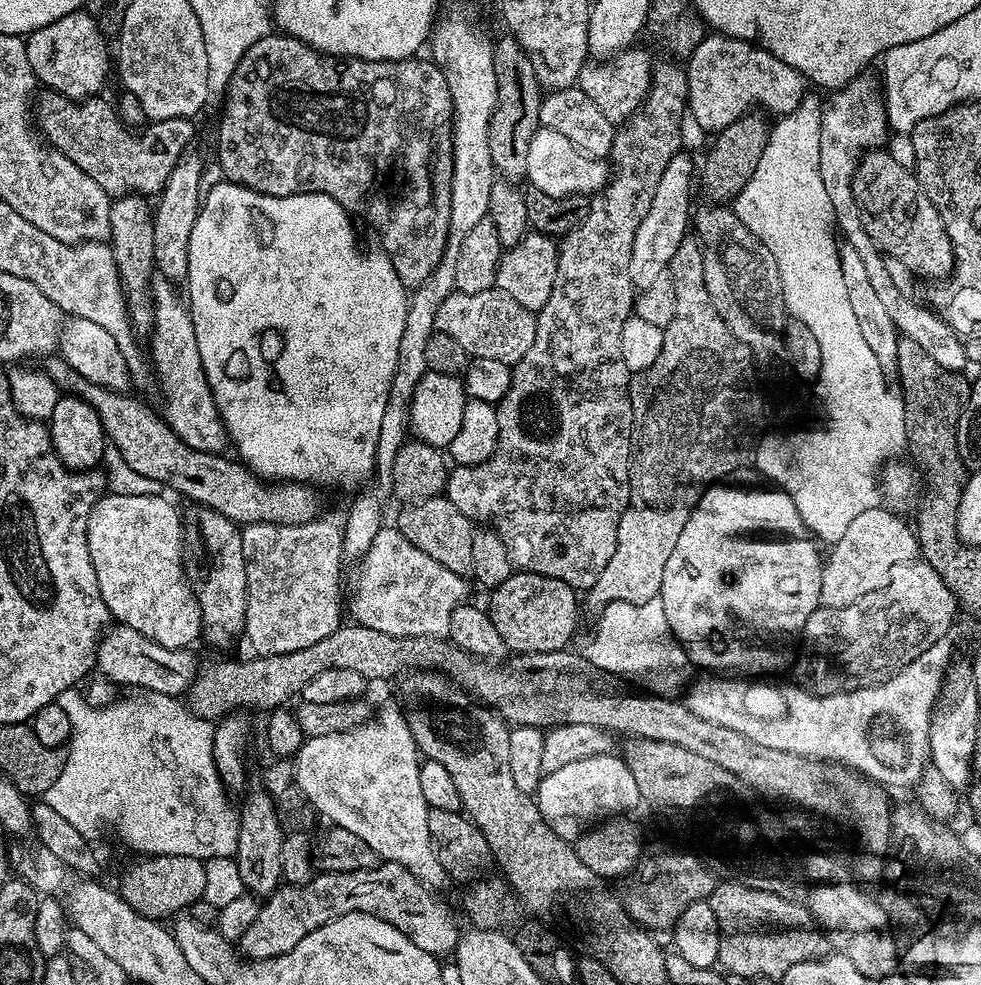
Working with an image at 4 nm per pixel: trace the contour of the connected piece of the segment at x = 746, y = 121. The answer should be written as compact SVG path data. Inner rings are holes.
M753 110L738 118L738 122L730 122L730 126L715 133L713 140L716 141L713 142L712 149L710 144L707 149L708 157L704 160L704 192L709 201L731 202L736 199L761 161L762 152L768 142L769 129L769 117Z

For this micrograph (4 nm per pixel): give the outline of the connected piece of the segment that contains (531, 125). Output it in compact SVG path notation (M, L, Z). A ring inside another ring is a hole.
M504 34L501 40L496 40L492 53L498 94L488 131L490 158L492 167L503 179L520 182L528 174L526 162L530 155L530 138L534 138L534 134L540 129L542 89L526 50L522 50L520 43L511 34Z

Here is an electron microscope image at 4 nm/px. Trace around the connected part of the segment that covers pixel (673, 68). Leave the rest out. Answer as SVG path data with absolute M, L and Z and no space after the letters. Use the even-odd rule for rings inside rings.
M657 59L652 65L652 88L643 106L638 109L626 123L616 128L616 136L612 139L610 160L614 167L610 172L610 179L602 191L591 197L588 213L578 226L563 237L559 245L558 274L554 278L554 290L550 290L550 298L546 298L546 306L535 313L536 333L534 346L526 350L526 354L512 368L512 381L510 388L496 404L498 414L498 446L490 458L481 464L461 464L453 467L448 473L448 486L446 495L466 518L473 522L483 522L500 536L505 543L506 550L513 565L521 572L542 574L546 578L558 578L558 582L566 582L566 586L577 590L587 590L598 582L602 570L610 566L610 558L614 558L614 546L618 542L618 522L624 511L628 509L628 495L630 494L630 470L632 469L632 403L630 402L630 373L626 362L622 359L622 326L625 319L634 312L634 301L638 295L632 283L630 258L634 254L634 234L638 234L638 226L642 226L642 218L646 218L650 210L650 201L658 191L658 182L669 165L670 160L682 150L682 118L686 115L686 101L688 98L688 74L683 67L680 68L675 59Z

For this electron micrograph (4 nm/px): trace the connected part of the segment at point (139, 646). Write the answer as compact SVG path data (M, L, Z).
M117 623L100 637L100 645L96 651L96 668L99 675L107 678L113 685L125 684L126 687L132 688L128 690L144 688L145 693L157 692L180 698L196 680L198 663L196 664L194 653L192 650L158 646L158 642L138 634L138 630L130 630L130 626Z

